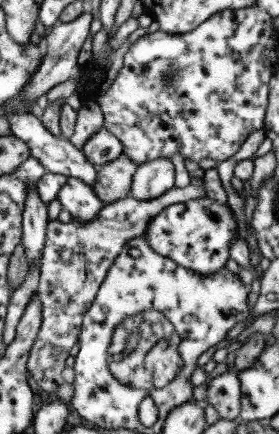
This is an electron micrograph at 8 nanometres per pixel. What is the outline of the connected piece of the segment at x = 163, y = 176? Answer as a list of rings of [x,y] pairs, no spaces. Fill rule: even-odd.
[[[166,157],[139,164],[129,194],[143,201],[158,198],[175,187],[174,174],[174,164]]]

